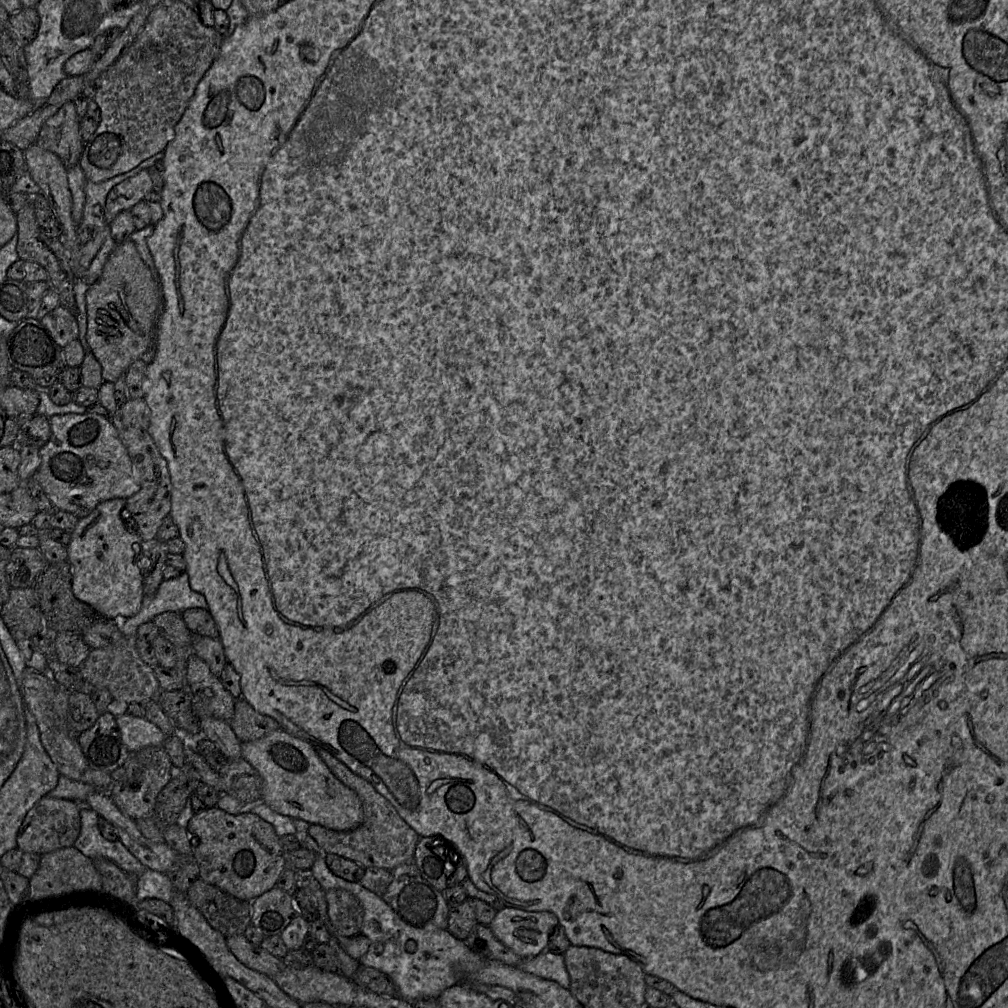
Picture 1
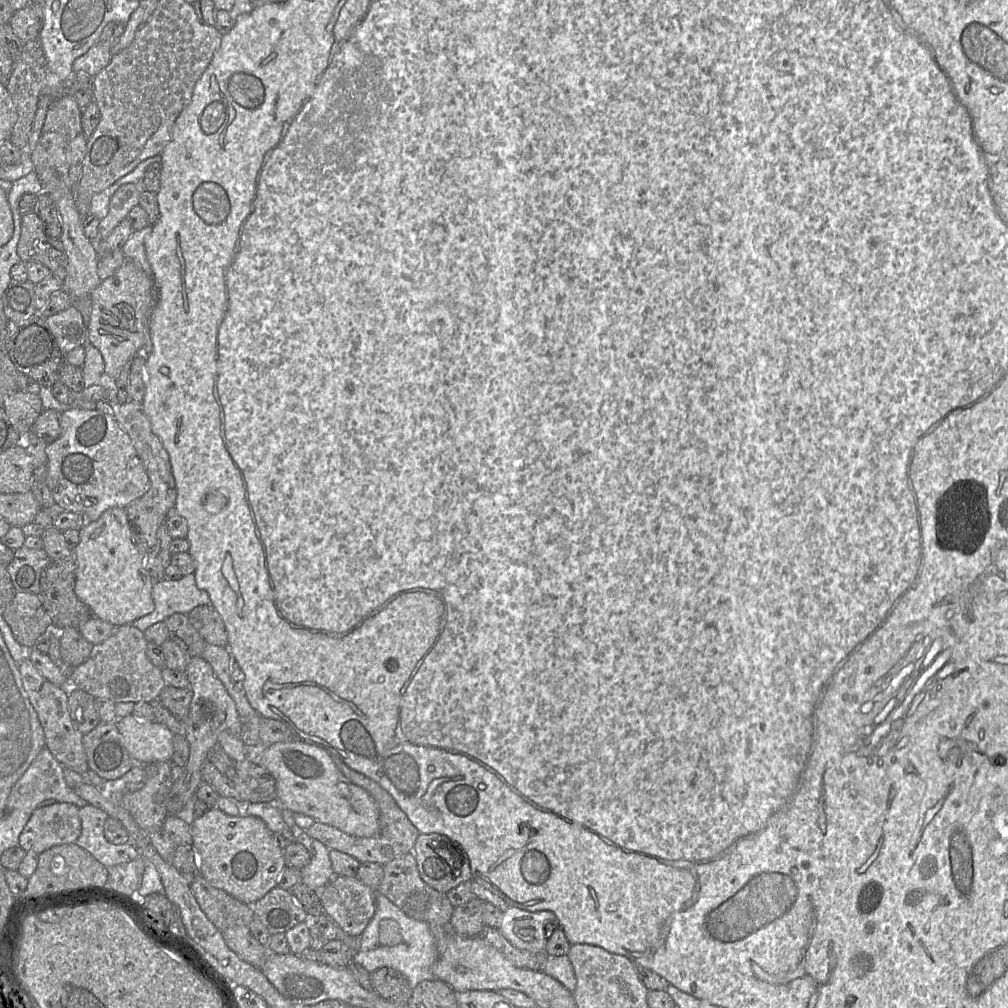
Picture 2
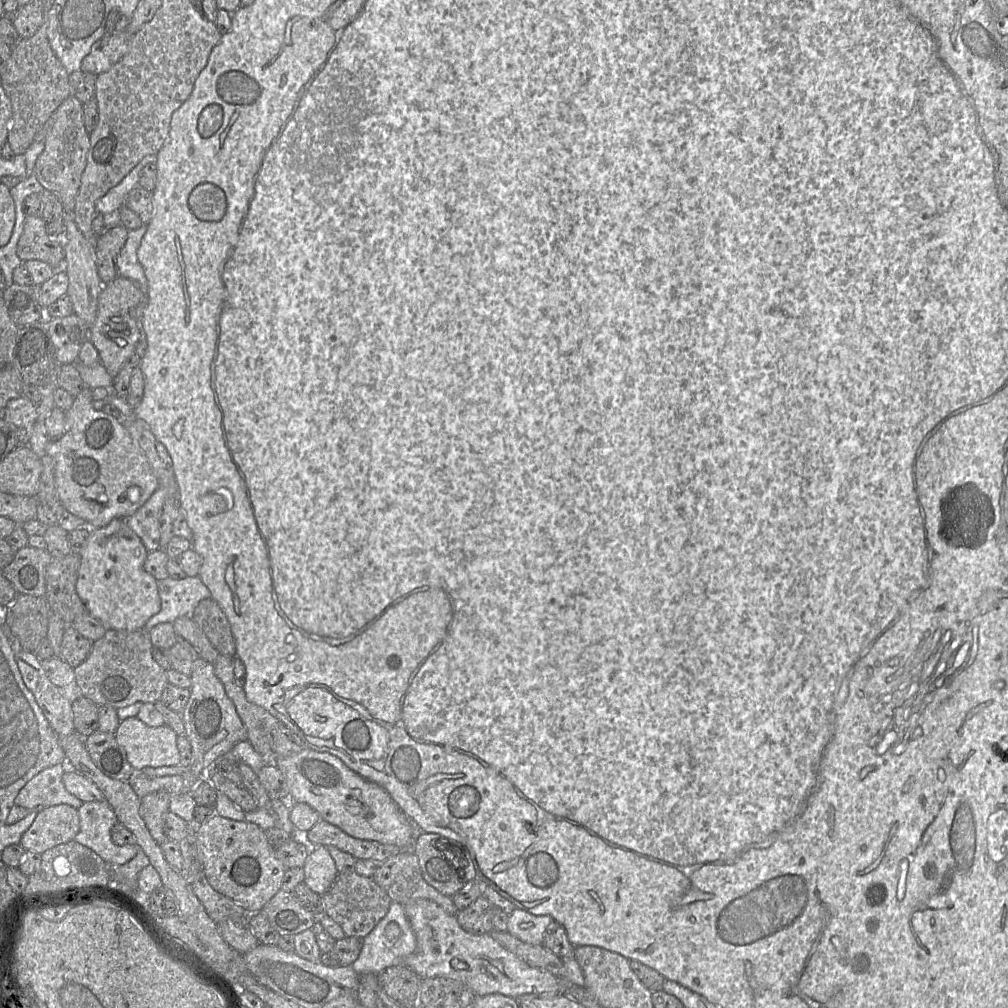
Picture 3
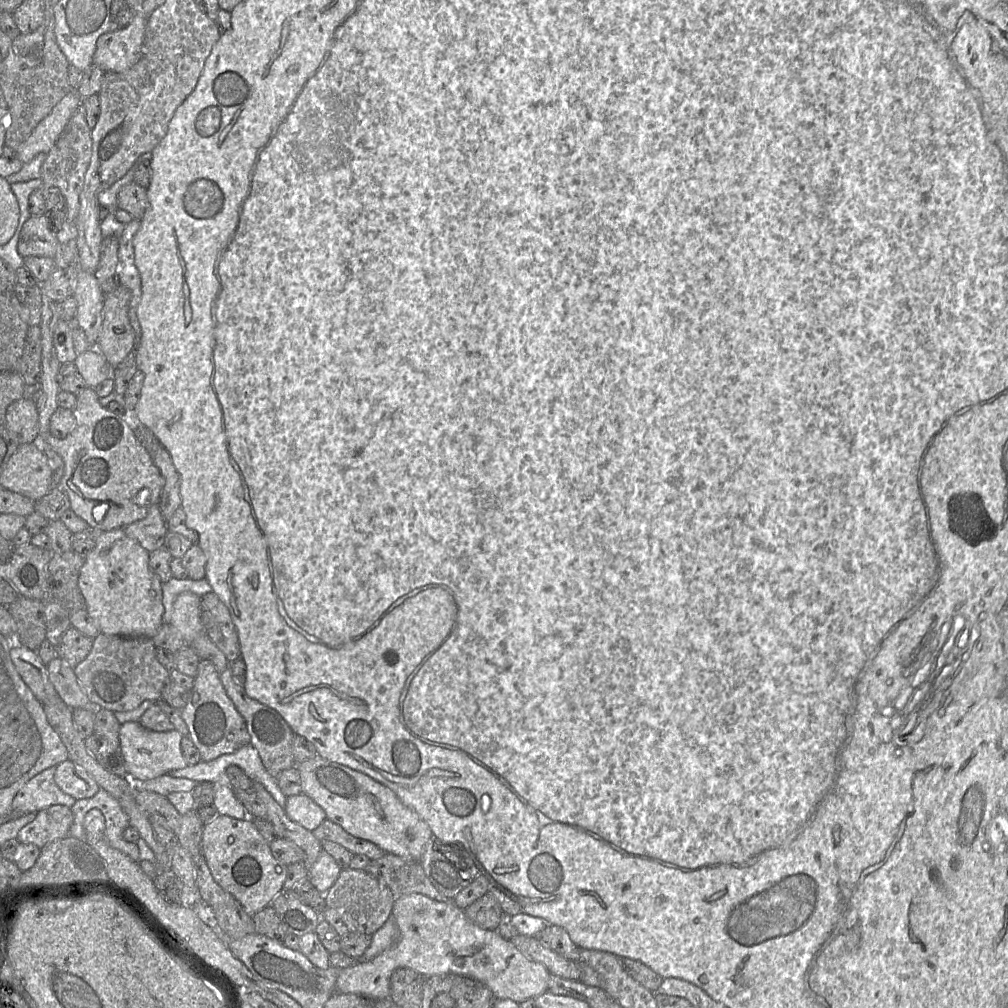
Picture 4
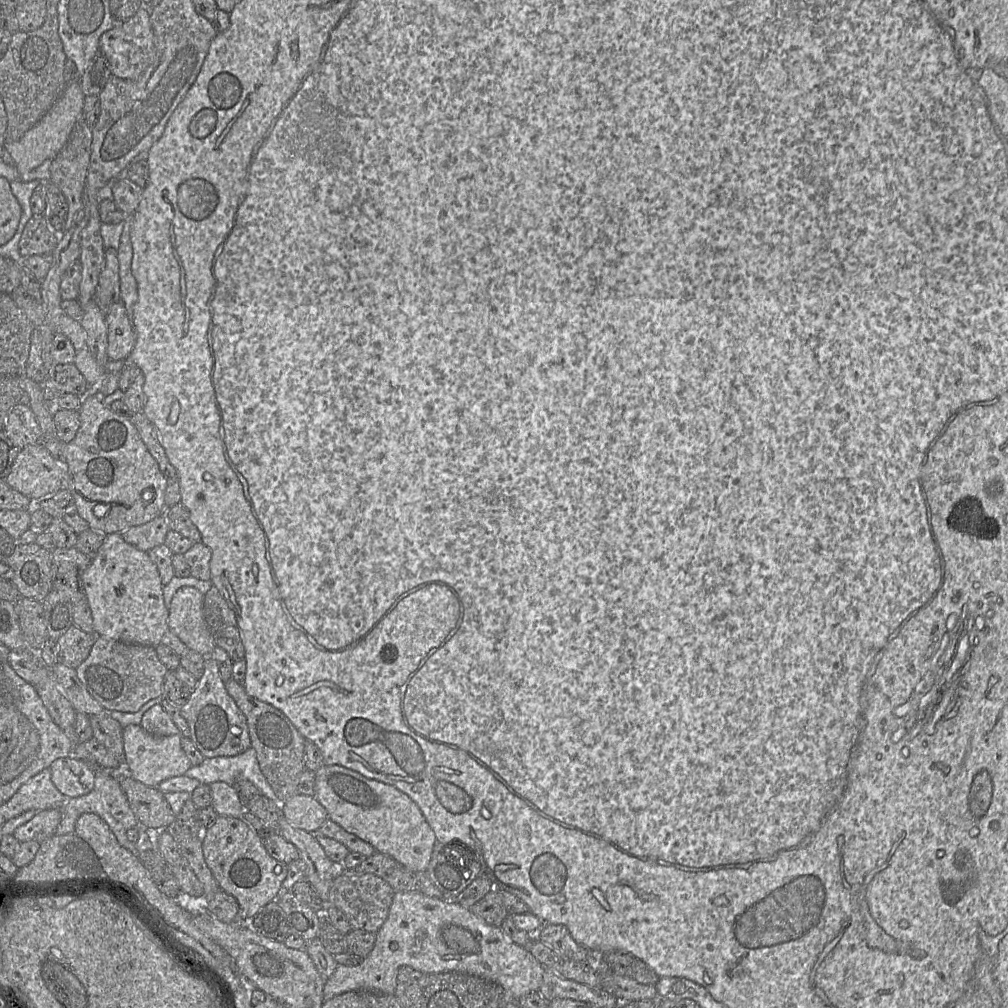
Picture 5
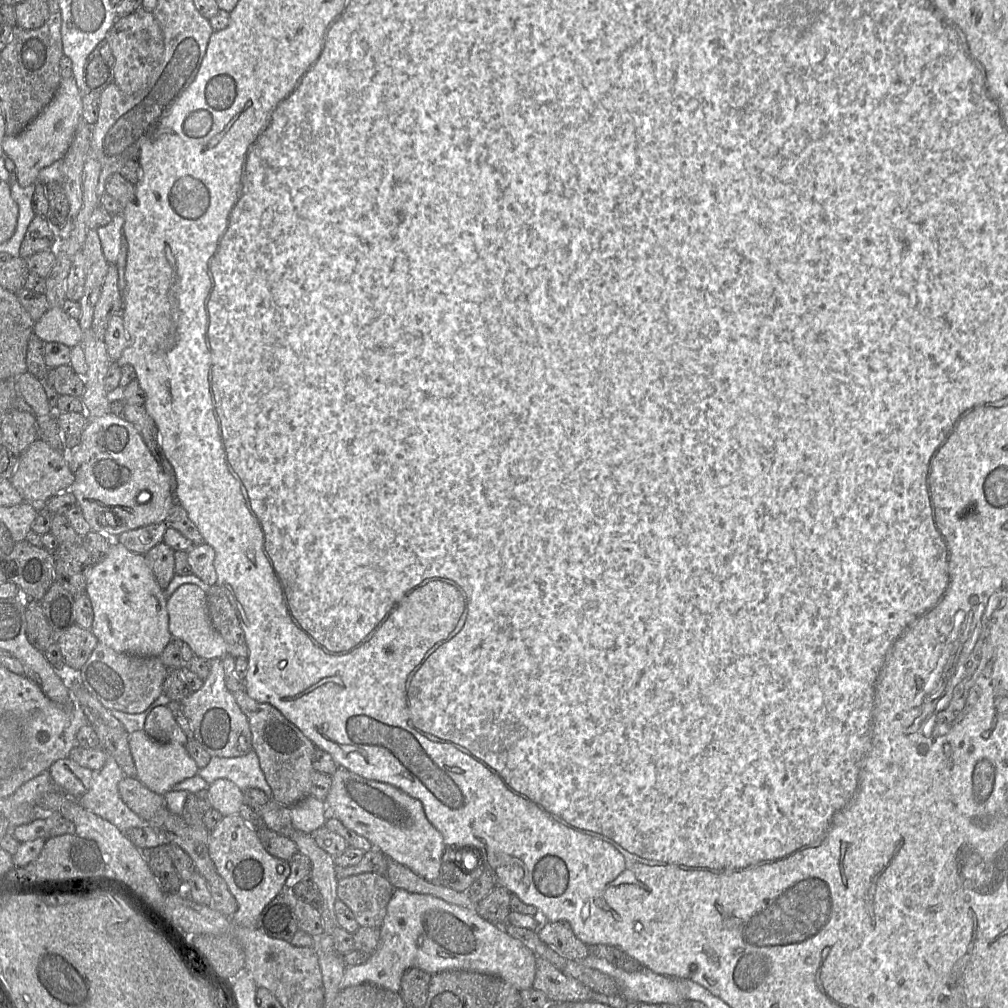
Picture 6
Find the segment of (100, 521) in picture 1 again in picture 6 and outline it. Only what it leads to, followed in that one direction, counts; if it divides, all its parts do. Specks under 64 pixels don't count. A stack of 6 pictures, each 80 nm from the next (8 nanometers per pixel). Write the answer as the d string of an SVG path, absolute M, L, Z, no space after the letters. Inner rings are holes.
M112 540L107 556L98 561L87 576L86 594L94 614L90 631L100 643L114 651L139 657L159 657L172 641L167 598L145 555L131 552Z

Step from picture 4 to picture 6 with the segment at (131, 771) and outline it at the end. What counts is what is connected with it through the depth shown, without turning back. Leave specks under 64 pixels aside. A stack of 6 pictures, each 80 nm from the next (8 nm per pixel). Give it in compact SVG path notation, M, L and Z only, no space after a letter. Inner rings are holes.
M137 730L129 734L130 752L135 764L135 777L151 791L163 795L182 780L193 777L198 772L198 766L191 758L185 746L179 743L160 743Z

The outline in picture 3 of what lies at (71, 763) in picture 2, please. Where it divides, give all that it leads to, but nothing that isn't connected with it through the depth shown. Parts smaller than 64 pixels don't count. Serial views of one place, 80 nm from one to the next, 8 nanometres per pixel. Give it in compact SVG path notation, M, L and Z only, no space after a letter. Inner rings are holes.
M19 651L15 661L25 686L33 694L38 706L57 735L76 732L71 702L47 677L34 652Z

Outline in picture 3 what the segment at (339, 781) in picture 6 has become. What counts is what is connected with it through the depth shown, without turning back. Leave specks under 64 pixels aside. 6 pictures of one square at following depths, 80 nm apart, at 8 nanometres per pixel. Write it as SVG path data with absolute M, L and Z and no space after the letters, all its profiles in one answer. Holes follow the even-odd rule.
M304 749L286 757L275 756L275 762L270 764L275 764L286 778L289 804L308 804L320 814L322 820L339 827L352 837L413 851L417 833L422 831L399 808L384 788L363 778L336 756Z

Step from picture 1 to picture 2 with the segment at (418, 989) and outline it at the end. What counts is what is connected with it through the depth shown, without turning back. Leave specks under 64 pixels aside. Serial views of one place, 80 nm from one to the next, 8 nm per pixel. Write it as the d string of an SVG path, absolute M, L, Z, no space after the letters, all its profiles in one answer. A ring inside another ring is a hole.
M376 891L375 914L360 936L360 949L353 962L370 974L382 967L395 969L407 978L414 989L422 981L435 979L433 965L437 958L436 939L431 926L409 917L386 896Z

